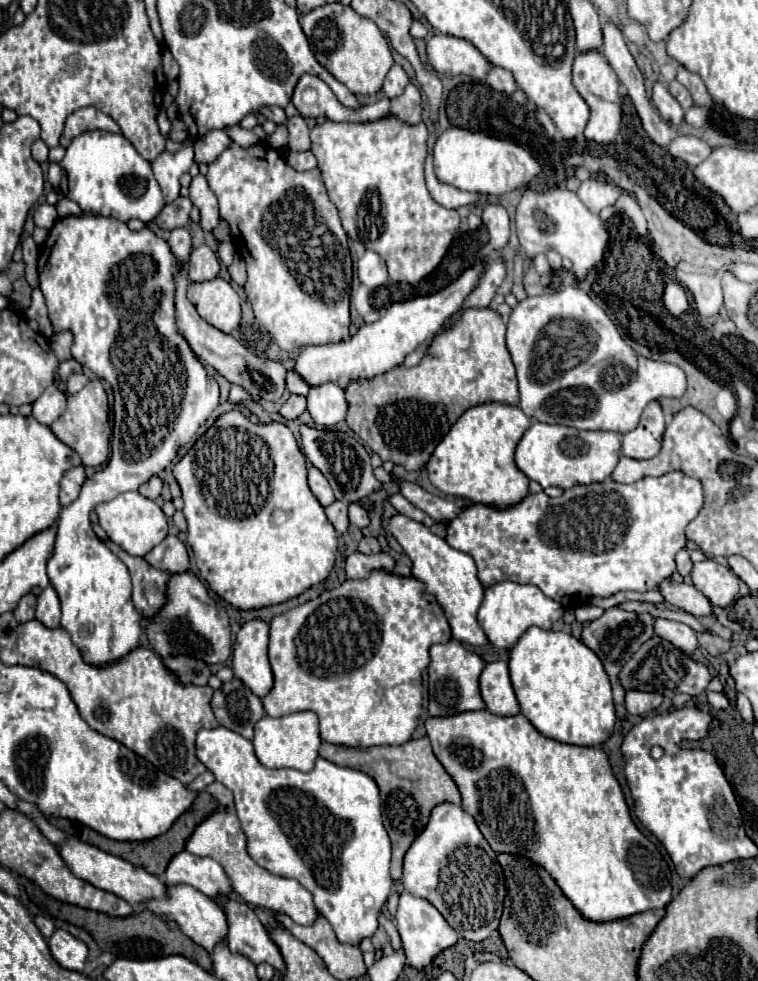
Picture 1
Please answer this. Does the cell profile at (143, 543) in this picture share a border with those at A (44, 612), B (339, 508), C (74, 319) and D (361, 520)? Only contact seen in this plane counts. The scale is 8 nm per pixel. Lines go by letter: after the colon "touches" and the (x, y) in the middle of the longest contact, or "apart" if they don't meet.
A: apart
B: apart
C: touches (114, 497)
D: apart

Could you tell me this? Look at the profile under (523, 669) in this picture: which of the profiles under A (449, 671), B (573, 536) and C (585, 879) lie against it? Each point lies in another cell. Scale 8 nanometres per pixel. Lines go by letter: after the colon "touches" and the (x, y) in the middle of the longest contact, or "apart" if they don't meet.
A: apart
B: apart
C: touches (553, 738)

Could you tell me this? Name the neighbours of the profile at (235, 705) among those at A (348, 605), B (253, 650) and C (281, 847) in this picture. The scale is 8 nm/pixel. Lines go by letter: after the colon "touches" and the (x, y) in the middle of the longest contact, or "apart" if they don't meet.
A: touches (263, 706)
B: touches (248, 688)
C: touches (235, 732)

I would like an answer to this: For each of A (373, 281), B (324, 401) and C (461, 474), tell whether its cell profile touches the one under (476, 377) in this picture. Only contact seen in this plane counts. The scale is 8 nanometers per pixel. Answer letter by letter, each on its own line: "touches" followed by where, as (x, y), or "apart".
A: apart
B: touches (347, 404)
C: touches (458, 418)

